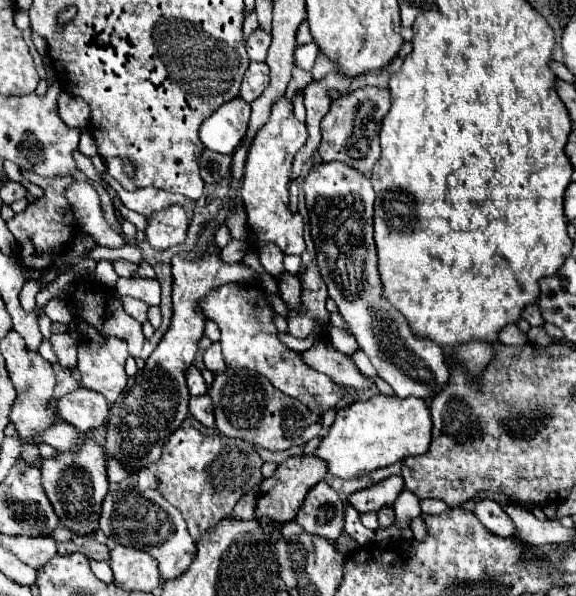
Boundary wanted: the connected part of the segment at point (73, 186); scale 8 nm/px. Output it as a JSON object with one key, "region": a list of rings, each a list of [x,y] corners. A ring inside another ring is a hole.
{"region":[[[74,181],[66,187],[66,199],[68,205],[72,205],[72,213],[76,217],[76,223],[80,229],[88,235],[92,235],[98,245],[104,247],[122,247],[124,239],[116,235],[110,225],[104,219],[104,213],[100,209],[100,199],[96,189],[88,181]]]}

